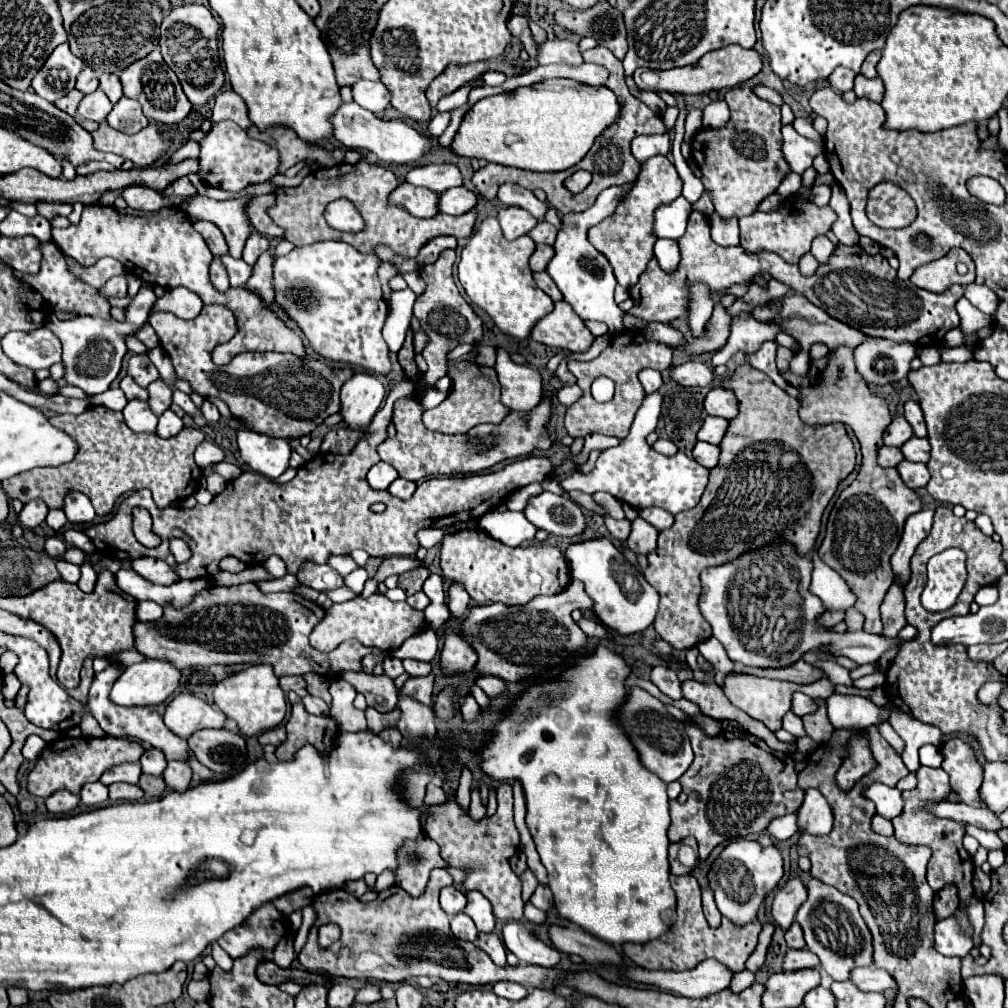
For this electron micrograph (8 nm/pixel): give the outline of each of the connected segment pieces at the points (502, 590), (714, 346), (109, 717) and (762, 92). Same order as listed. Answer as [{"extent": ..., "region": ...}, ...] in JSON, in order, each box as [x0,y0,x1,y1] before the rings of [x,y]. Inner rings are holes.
[{"extent":[441,530,571,604],"region":[[[465,530],[447,534],[441,540],[441,570],[449,582],[465,586],[465,590],[477,604],[525,604],[541,594],[559,594],[571,580],[569,566],[561,550],[557,550],[555,546],[537,544],[525,548],[509,548],[485,534],[485,530]]]},{"extent":[673,302,731,354],"region":[[[721,302],[715,303],[715,310],[713,310],[713,316],[711,316],[711,322],[709,322],[709,328],[703,336],[699,338],[693,338],[689,328],[685,326],[685,322],[673,322],[675,328],[679,328],[687,340],[687,346],[685,346],[685,352],[689,354],[701,354],[701,352],[715,352],[719,350],[727,338],[729,338],[729,326],[731,326],[731,316],[725,312],[725,308]]]},{"extent":[89,664,193,762],"region":[[[111,664],[105,672],[101,674],[95,674],[93,678],[93,684],[91,684],[91,690],[89,690],[89,712],[95,716],[95,720],[101,724],[101,728],[109,734],[109,736],[117,736],[117,738],[123,738],[123,736],[131,736],[131,738],[137,738],[137,740],[143,740],[143,742],[149,742],[151,746],[159,748],[167,760],[181,760],[181,762],[187,762],[189,758],[193,758],[191,750],[189,750],[189,744],[187,740],[183,738],[177,738],[165,724],[163,724],[163,718],[149,710],[149,708],[123,708],[123,706],[117,706],[109,700],[109,690],[113,686],[113,682],[119,678],[119,674],[123,672],[125,668],[119,666],[119,664]]]},{"extent":[753,84,783,106],"region":[[[757,84],[757,86],[753,86],[753,92],[755,92],[759,98],[763,98],[763,100],[767,100],[767,102],[773,102],[773,104],[777,104],[777,106],[781,106],[781,104],[783,104],[781,96],[779,96],[775,90],[767,88],[767,86]]]}]

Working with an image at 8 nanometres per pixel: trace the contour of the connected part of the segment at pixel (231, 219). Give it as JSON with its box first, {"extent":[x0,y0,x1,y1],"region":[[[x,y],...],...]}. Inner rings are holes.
{"extent":[179,194,253,258],"region":[[[195,194],[191,196],[191,200],[179,204],[179,208],[191,218],[211,220],[215,226],[219,226],[219,230],[227,240],[229,254],[233,258],[241,258],[243,246],[253,232],[253,226],[247,216],[247,204],[251,202],[251,198],[253,196],[241,196],[241,198],[219,202],[219,200]]]}

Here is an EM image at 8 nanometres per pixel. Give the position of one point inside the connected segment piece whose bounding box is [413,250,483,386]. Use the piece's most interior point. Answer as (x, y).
(446, 318)

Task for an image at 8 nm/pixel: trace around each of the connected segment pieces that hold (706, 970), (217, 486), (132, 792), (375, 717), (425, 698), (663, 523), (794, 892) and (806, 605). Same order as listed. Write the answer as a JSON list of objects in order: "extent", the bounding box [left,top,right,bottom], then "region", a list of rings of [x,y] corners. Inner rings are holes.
[{"extent":[623,960,733,998],"region":[[[705,960],[687,972],[651,972],[633,964],[629,964],[623,972],[635,982],[655,984],[661,990],[669,990],[687,998],[707,998],[709,994],[717,994],[719,990],[729,986],[733,974],[729,968],[721,966],[715,960]]]},{"extent":[203,464,225,496],"region":[[[209,464],[207,468],[203,468],[203,476],[205,476],[205,482],[207,482],[207,490],[215,496],[215,494],[219,494],[223,488],[225,488],[225,480],[215,472],[215,466],[217,464]]]},{"extent":[109,784,143,802],"region":[[[111,784],[109,786],[109,800],[111,802],[117,802],[117,800],[137,802],[141,798],[143,798],[143,790],[135,784]]]},{"extent":[365,708,401,734],"region":[[[367,708],[365,710],[365,716],[367,716],[367,726],[371,732],[379,734],[381,730],[393,726],[397,728],[397,718],[401,718],[401,712],[395,710],[395,712],[387,712],[387,714],[381,714],[381,712],[375,712],[373,708]]]},{"extent":[399,674,435,704],"region":[[[429,674],[429,676],[421,676],[421,678],[409,678],[405,682],[405,686],[399,690],[401,696],[407,696],[407,698],[413,698],[417,702],[423,702],[423,704],[431,704],[431,690],[433,690],[433,678],[435,674]]]},{"extent":[639,508,673,532],"region":[[[643,508],[643,510],[639,510],[639,516],[643,520],[647,520],[651,526],[655,526],[659,532],[673,526],[673,516],[661,508]]]},{"extent":[773,880,807,932],"region":[[[789,880],[785,884],[785,888],[781,888],[775,894],[773,900],[773,920],[777,922],[777,926],[785,932],[789,930],[799,906],[805,902],[807,898],[807,888],[801,880]]]},{"extent":[699,544,899,668],"region":[[[775,544],[747,552],[733,562],[709,568],[701,574],[703,592],[699,610],[733,662],[779,668],[793,664],[805,652],[819,646],[829,646],[831,654],[847,656],[855,662],[875,662],[885,652],[897,648],[899,638],[885,638],[883,634],[867,634],[863,630],[833,634],[819,628],[817,616],[825,612],[825,608],[821,600],[809,592],[811,568],[811,560],[797,556],[789,544]]]}]

